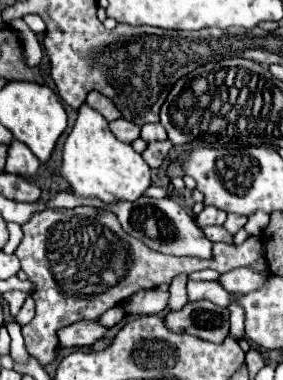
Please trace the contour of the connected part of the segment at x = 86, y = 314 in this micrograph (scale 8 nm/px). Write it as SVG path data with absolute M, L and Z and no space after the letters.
M90 206L44 208L22 224L22 232L24 238L16 248L16 256L22 270L36 284L32 294L36 302L36 316L32 322L22 326L22 336L28 352L42 364L54 360L54 350L58 346L56 330L62 326L78 320L96 320L108 308L128 300L134 292L156 288L178 274L192 274L204 268L214 268L224 274L240 266L250 266L264 256L262 240L258 236L250 236L238 246L218 242L212 260L166 256L146 248L146 244L134 240L134 236L122 232L114 212Z

